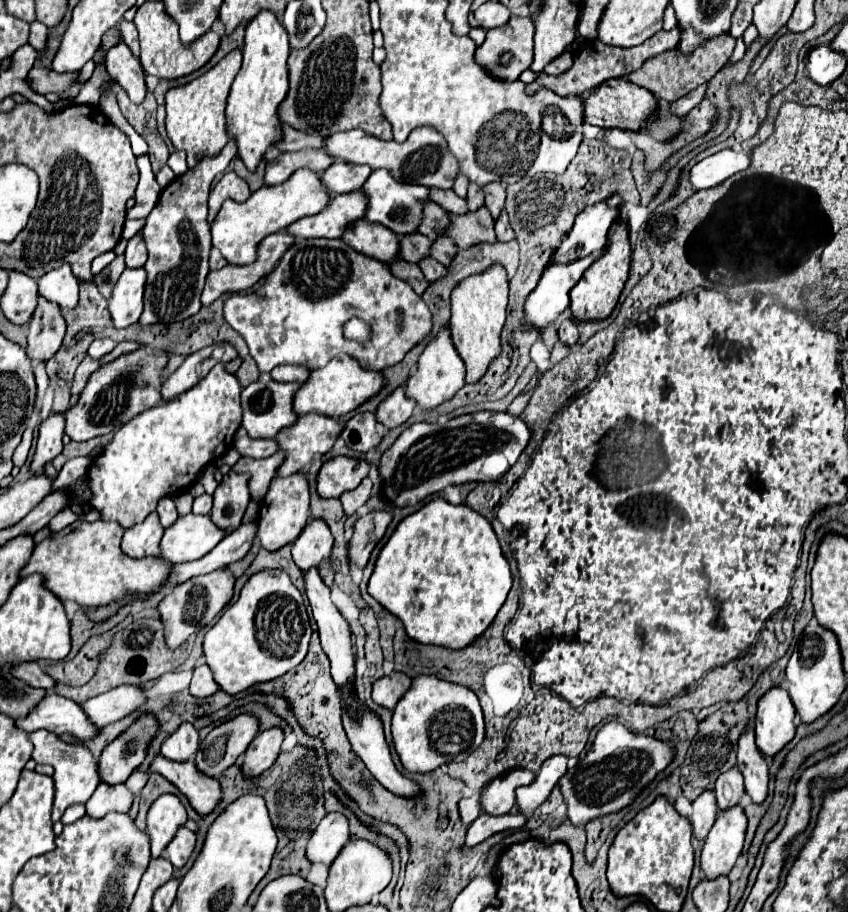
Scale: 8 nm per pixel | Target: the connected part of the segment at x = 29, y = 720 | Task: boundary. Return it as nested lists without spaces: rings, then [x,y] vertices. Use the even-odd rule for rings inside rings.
[[[54,692],[46,694],[46,700],[42,700],[42,704],[38,704],[38,708],[34,708],[34,712],[30,712],[30,716],[26,718],[18,718],[16,720],[18,728],[26,730],[26,732],[34,732],[34,730],[50,730],[58,736],[62,734],[70,734],[80,742],[92,740],[100,734],[100,726],[96,726],[88,714],[84,712],[84,708],[64,696],[58,696]]]

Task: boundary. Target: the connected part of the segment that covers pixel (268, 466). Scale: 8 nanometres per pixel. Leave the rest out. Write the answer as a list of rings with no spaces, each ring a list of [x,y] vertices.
[[[278,450],[274,456],[270,458],[262,458],[262,460],[250,460],[250,458],[240,458],[234,466],[232,472],[246,472],[250,474],[250,496],[252,500],[260,502],[262,496],[266,496],[266,488],[270,486],[270,480],[274,478],[276,468],[282,464],[284,460],[284,452]]]

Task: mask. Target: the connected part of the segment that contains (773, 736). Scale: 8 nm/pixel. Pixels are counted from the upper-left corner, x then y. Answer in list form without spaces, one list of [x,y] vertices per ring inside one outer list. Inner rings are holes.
[[[772,686],[760,700],[756,712],[756,744],[766,756],[774,756],[794,738],[796,710],[782,686]]]

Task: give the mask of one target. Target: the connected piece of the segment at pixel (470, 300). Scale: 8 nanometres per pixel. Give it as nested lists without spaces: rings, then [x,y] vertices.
[[[492,264],[484,272],[464,278],[452,290],[450,330],[452,330],[452,340],[456,344],[456,350],[466,364],[466,382],[480,380],[490,360],[498,356],[500,332],[506,320],[506,304],[508,304],[508,276],[502,264]]]

